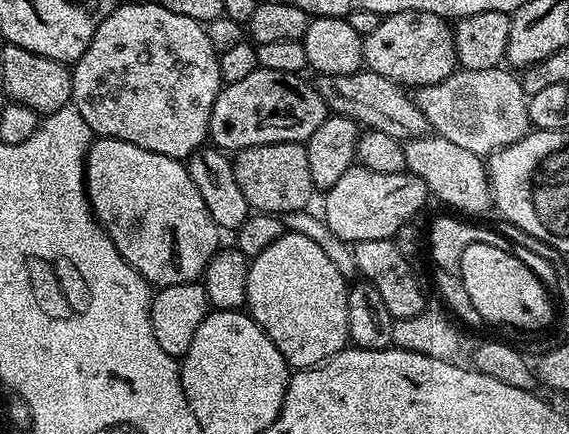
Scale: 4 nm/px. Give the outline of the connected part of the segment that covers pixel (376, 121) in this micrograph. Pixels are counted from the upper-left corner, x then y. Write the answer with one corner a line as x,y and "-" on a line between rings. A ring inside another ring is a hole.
359,71
352,75
317,74
312,84
315,91
324,99
327,110
335,117
347,117
357,121
366,129
384,131
400,142
411,141
413,137
425,137
428,133
426,119
417,100
410,97
403,86
394,81
384,79
384,75
376,75
369,71

